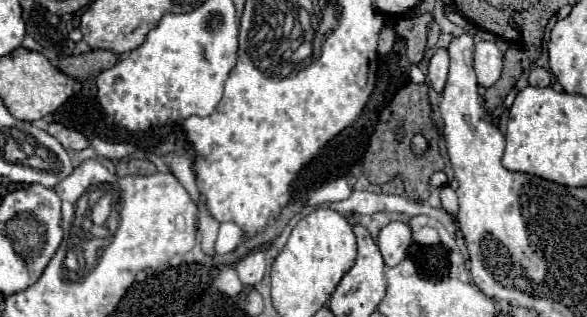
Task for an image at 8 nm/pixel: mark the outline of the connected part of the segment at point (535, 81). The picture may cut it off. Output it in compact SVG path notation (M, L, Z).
M533 68L529 72L529 86L541 88L541 86L549 86L551 84L551 72L545 68Z

